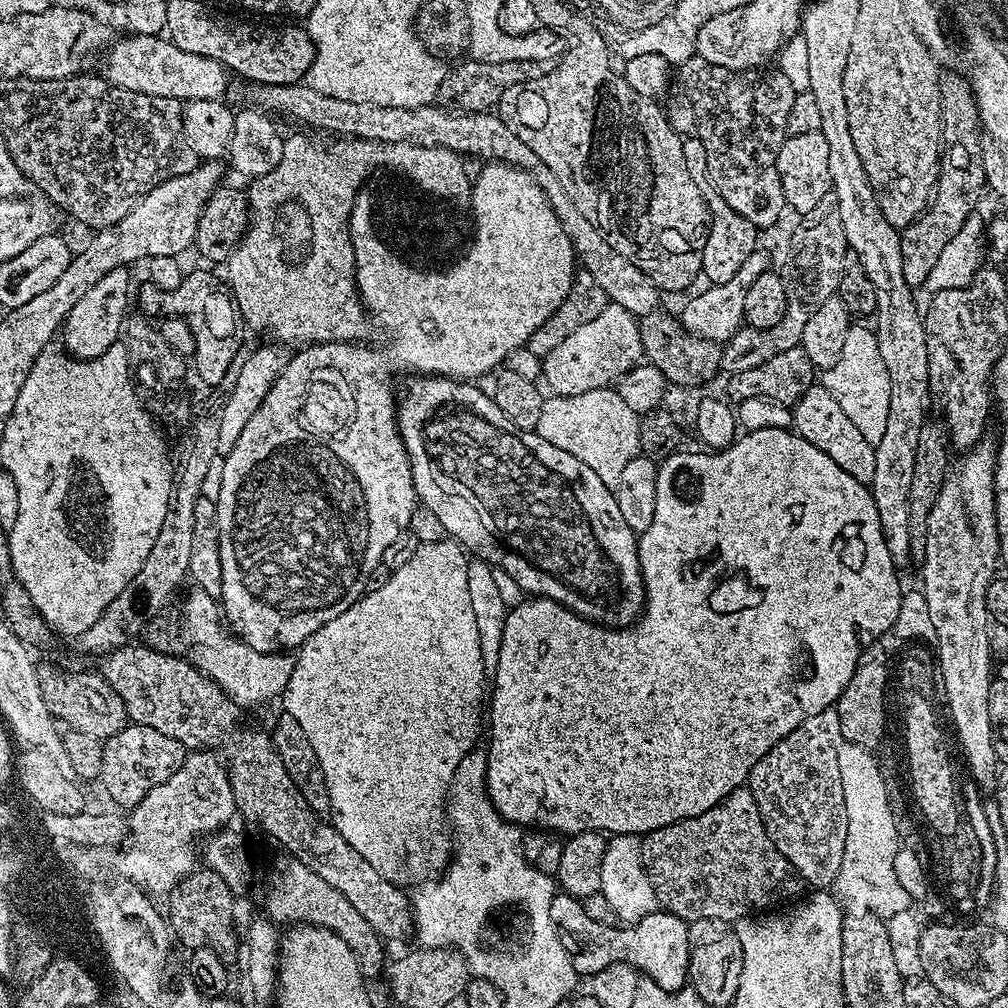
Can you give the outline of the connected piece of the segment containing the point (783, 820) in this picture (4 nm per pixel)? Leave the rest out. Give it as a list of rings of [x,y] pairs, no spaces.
[[[835,707],[827,708],[826,710],[822,710],[822,714],[814,714],[814,718],[806,718],[806,722],[802,722],[802,726],[798,726],[798,730],[786,734],[786,738],[782,738],[782,742],[778,742],[778,746],[774,746],[758,761],[746,781],[746,787],[754,792],[754,800],[758,802],[758,810],[764,819],[766,834],[770,834],[770,838],[774,842],[776,849],[796,867],[805,885],[811,886],[816,890],[828,890],[835,885],[838,874],[842,870],[842,854],[846,850],[846,834],[848,833],[846,802],[842,798],[842,773],[838,770],[838,750],[843,743],[845,743],[845,739],[842,734],[842,726],[838,722],[838,714]]]

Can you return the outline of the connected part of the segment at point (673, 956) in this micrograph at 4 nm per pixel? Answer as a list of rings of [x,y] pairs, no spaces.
[[[556,894],[550,902],[550,918],[557,930],[567,937],[564,949],[568,952],[577,977],[590,978],[611,964],[628,964],[645,977],[655,977],[656,983],[664,991],[676,992],[685,987],[690,955],[689,925],[674,913],[657,910],[634,926],[603,924],[594,922],[594,918],[586,915],[584,905],[577,897]]]

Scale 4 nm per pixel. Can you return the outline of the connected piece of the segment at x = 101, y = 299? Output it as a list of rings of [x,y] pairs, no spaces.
[[[127,267],[115,268],[114,270],[110,270],[110,274],[106,274],[102,278],[98,278],[98,282],[94,282],[94,286],[90,286],[90,290],[86,290],[86,294],[82,294],[82,298],[78,298],[78,302],[74,302],[74,306],[70,310],[70,314],[68,317],[64,319],[62,325],[62,336],[64,334],[64,344],[63,347],[66,349],[67,355],[78,359],[78,360],[93,360],[94,358],[101,356],[106,350],[110,350],[110,346],[112,344],[117,343],[121,339],[122,336],[122,316],[120,320],[120,303],[123,302],[124,299],[128,296],[128,272],[129,269]]]

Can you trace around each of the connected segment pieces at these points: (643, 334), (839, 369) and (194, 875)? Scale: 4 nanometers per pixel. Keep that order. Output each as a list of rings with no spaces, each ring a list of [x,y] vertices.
[[[657,310],[638,320],[640,337],[644,347],[643,359],[662,370],[669,385],[681,384],[684,388],[692,388],[695,384],[704,384],[712,380],[716,372],[721,371],[721,345],[706,338],[694,336],[687,331],[675,315],[667,316],[664,310]]]
[[[849,327],[842,346],[842,358],[838,358],[834,366],[823,369],[822,386],[834,394],[838,406],[842,406],[850,422],[858,426],[866,442],[876,445],[882,434],[886,434],[886,414],[890,414],[890,374],[886,362],[882,362],[876,334],[871,327]]]
[[[205,866],[197,867],[176,883],[176,887],[167,893],[166,900],[166,919],[173,937],[179,943],[181,940],[185,949],[214,950],[214,954],[218,954],[225,962],[231,961],[231,956],[236,952],[236,900],[218,874]]]

